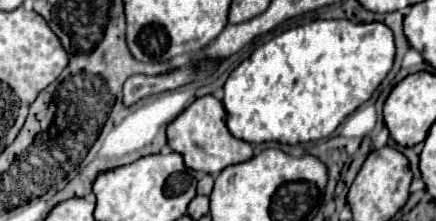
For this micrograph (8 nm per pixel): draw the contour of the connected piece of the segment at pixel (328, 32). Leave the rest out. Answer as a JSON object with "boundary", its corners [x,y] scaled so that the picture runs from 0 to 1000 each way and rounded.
{"boundary":[[[722,90],[713,109],[667,127],[594,208],[525,335],[511,389],[516,434],[507,452],[521,516],[516,561],[539,624],[571,652],[635,633],[672,661],[750,624],[791,525],[851,443],[860,398],[897,317],[901,253],[901,154],[869,100],[810,109],[800,90]]]}

